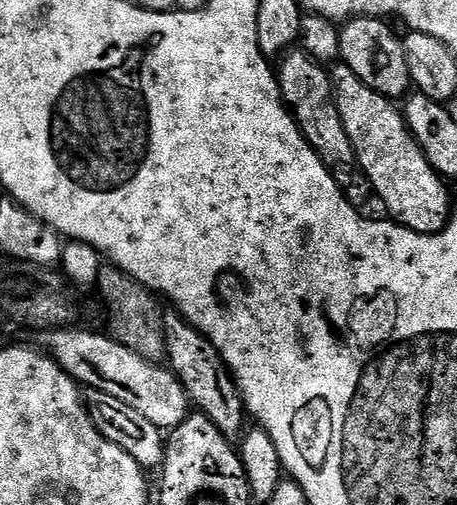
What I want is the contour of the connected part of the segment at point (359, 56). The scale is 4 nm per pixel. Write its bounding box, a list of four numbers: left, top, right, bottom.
[340,16,411,102]

